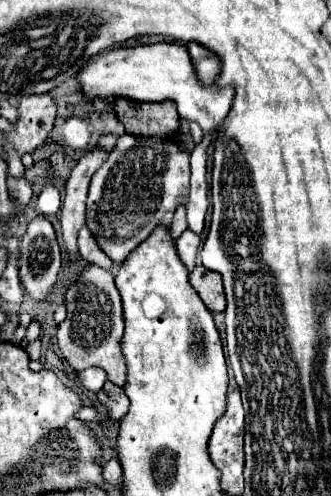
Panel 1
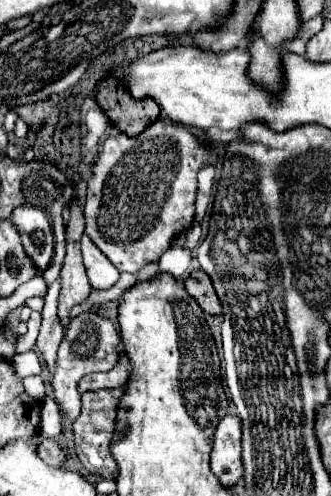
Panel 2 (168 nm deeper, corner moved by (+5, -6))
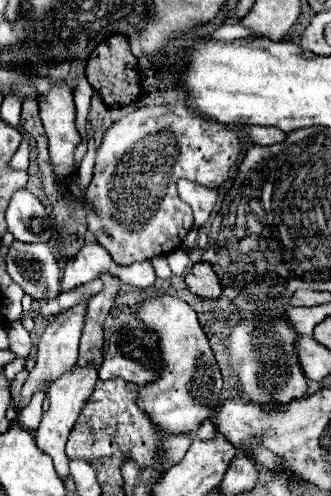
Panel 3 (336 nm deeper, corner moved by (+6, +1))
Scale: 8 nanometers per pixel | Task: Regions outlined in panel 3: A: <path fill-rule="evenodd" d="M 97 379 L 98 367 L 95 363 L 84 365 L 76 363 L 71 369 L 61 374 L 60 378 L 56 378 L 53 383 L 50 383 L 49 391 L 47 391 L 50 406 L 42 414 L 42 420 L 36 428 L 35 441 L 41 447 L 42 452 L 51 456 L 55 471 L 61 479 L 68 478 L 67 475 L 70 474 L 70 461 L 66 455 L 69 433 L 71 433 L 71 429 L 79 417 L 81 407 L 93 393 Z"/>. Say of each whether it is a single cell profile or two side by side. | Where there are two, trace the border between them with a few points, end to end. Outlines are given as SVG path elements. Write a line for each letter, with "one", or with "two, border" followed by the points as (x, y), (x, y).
A: one

